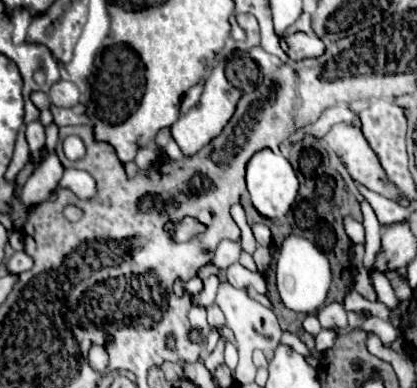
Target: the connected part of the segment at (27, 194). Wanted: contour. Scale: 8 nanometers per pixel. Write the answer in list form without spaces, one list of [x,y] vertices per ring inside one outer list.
[[[47,155],[47,159],[31,173],[27,183],[21,189],[21,199],[27,207],[33,207],[45,201],[51,191],[57,189],[61,175],[59,175],[59,159],[57,155]]]

